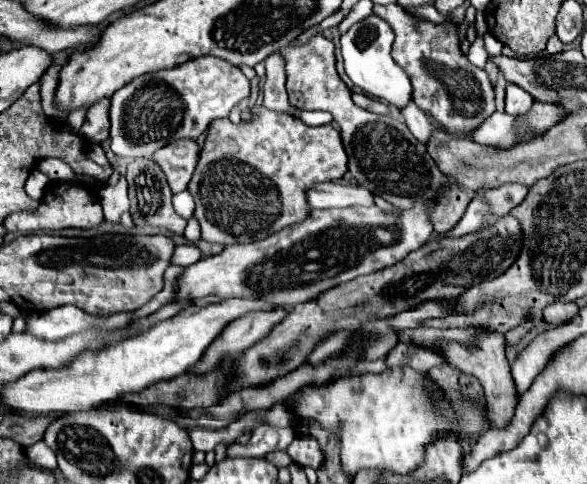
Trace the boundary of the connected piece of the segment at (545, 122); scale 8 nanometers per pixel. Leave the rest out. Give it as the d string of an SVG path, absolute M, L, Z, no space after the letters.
M534 101L532 109L518 117L516 135L518 135L520 141L530 139L530 135L534 135L534 133L548 131L550 127L560 123L566 115L570 115L570 113L564 109L564 105L552 105L552 103L544 103L544 101Z

